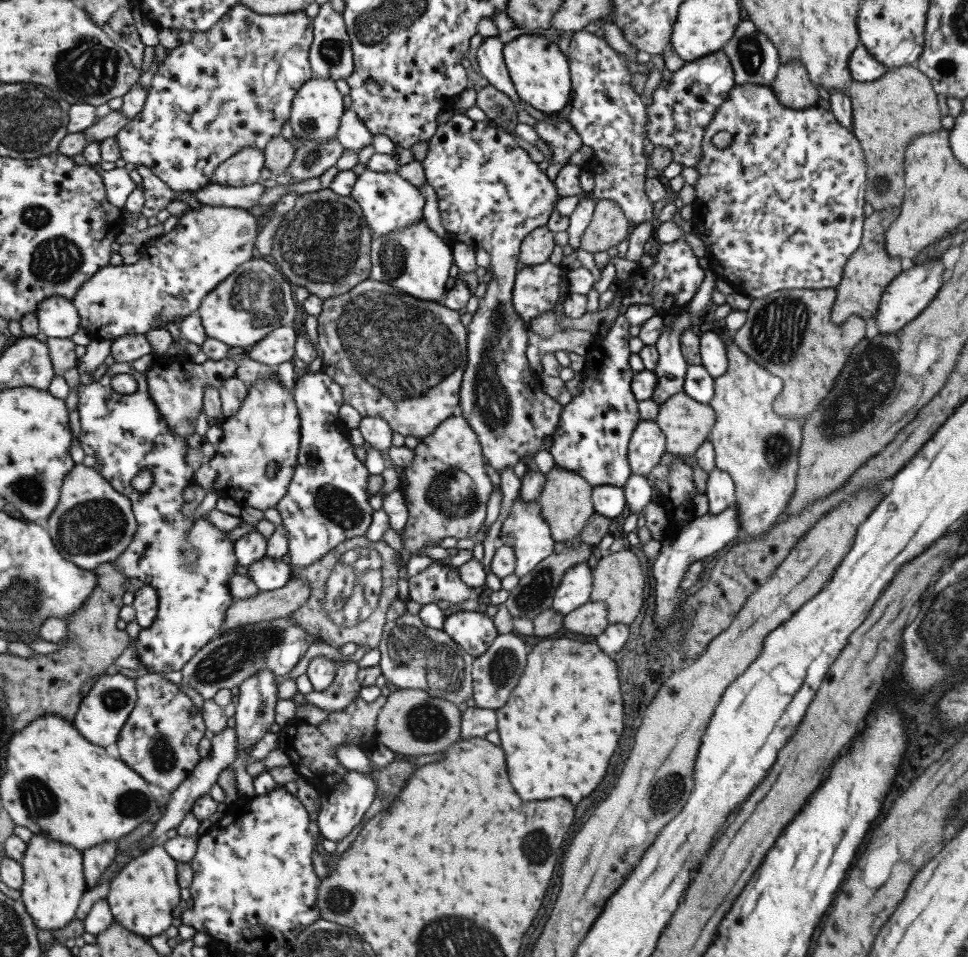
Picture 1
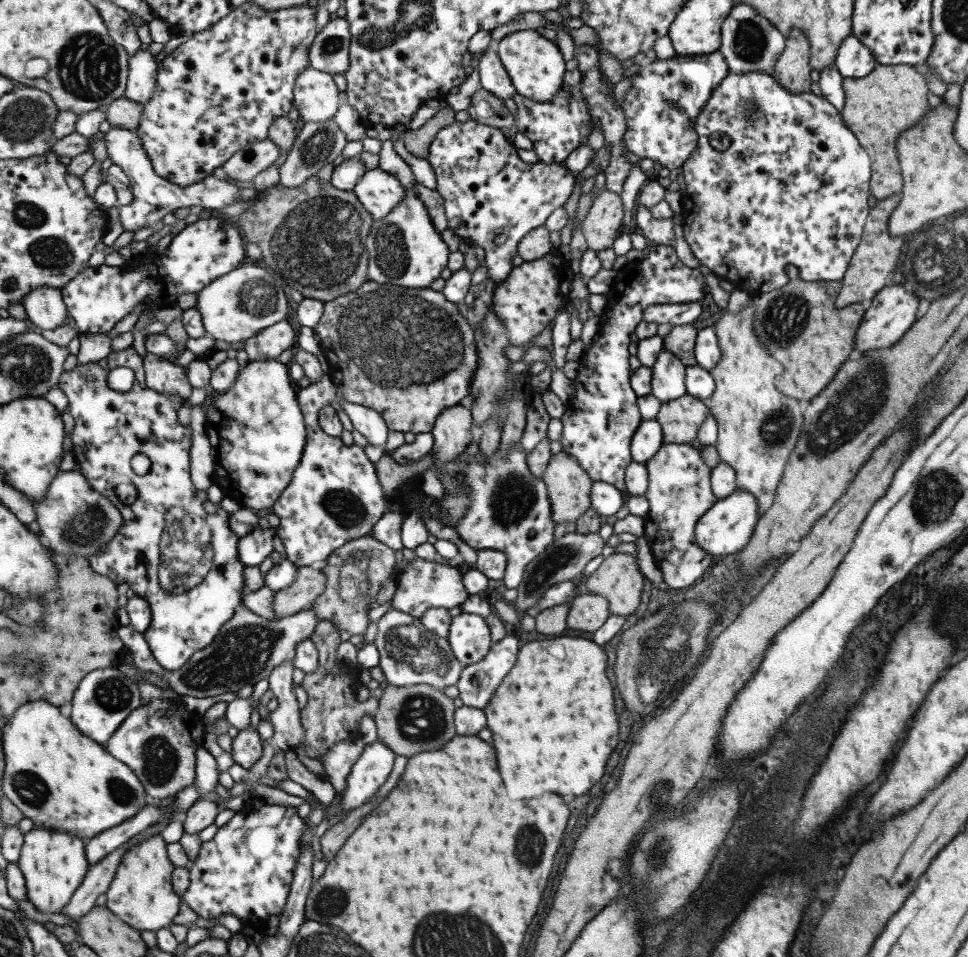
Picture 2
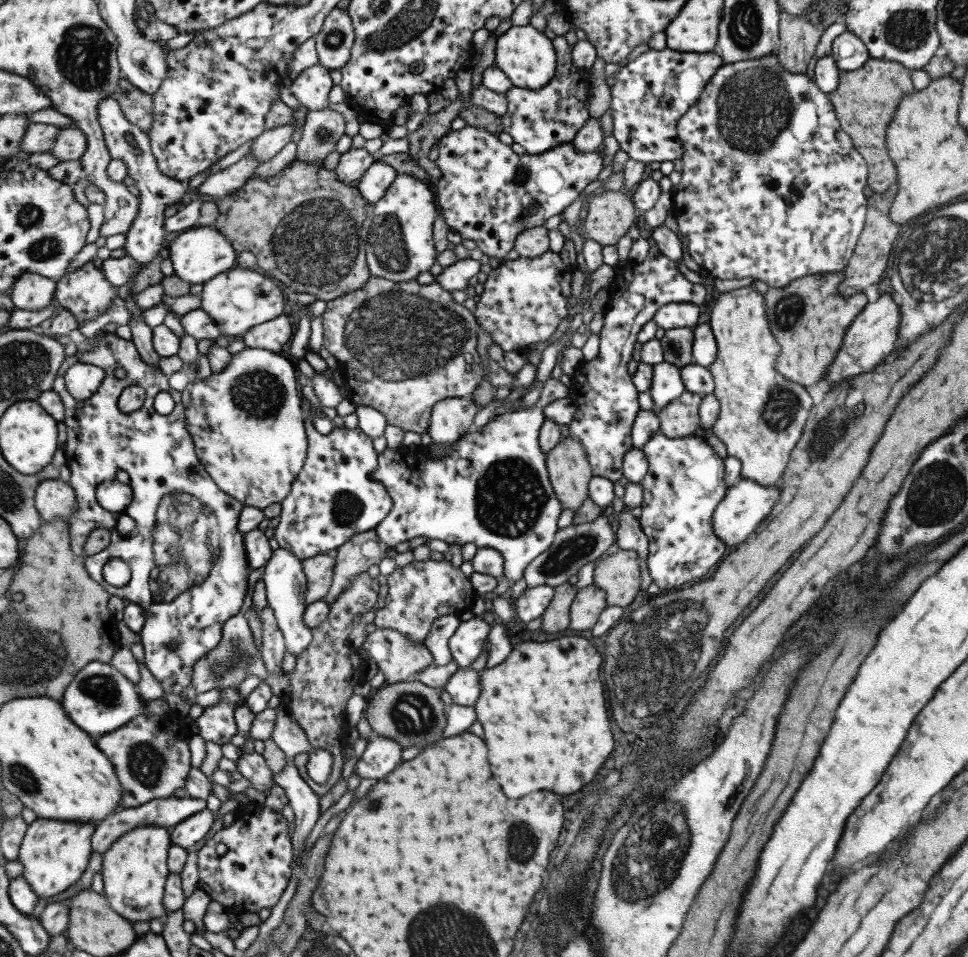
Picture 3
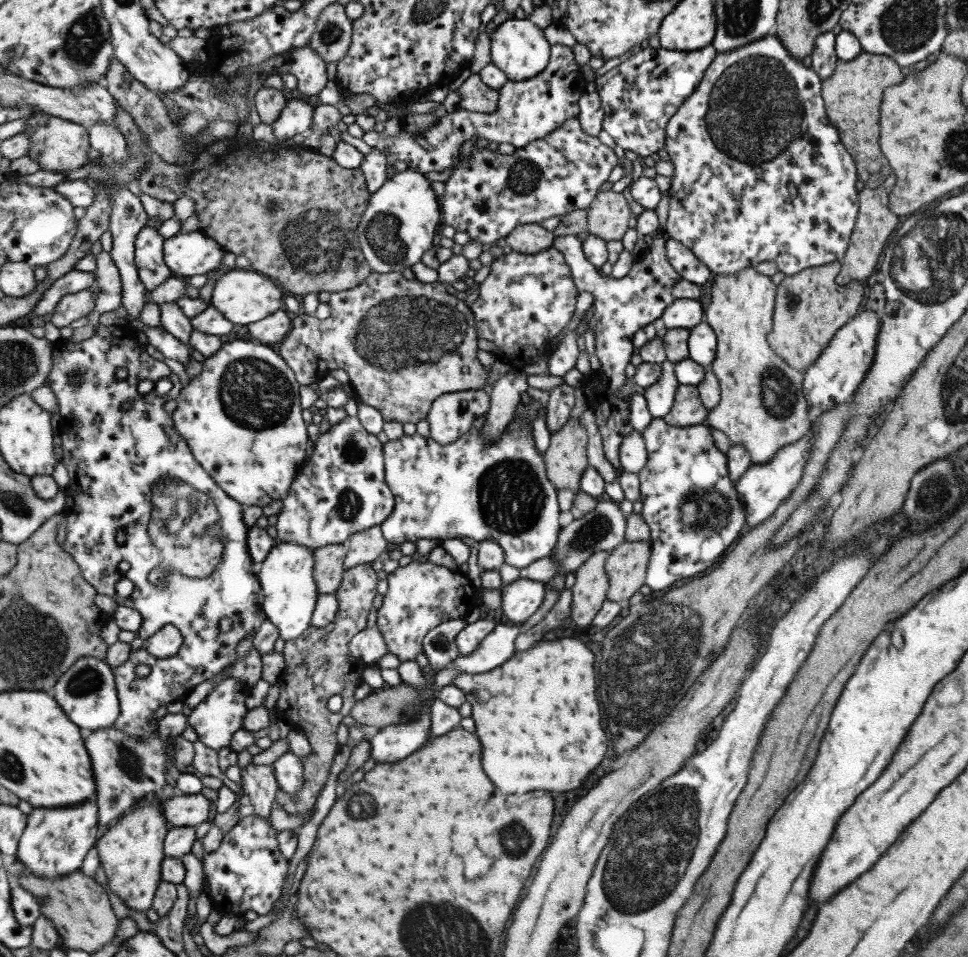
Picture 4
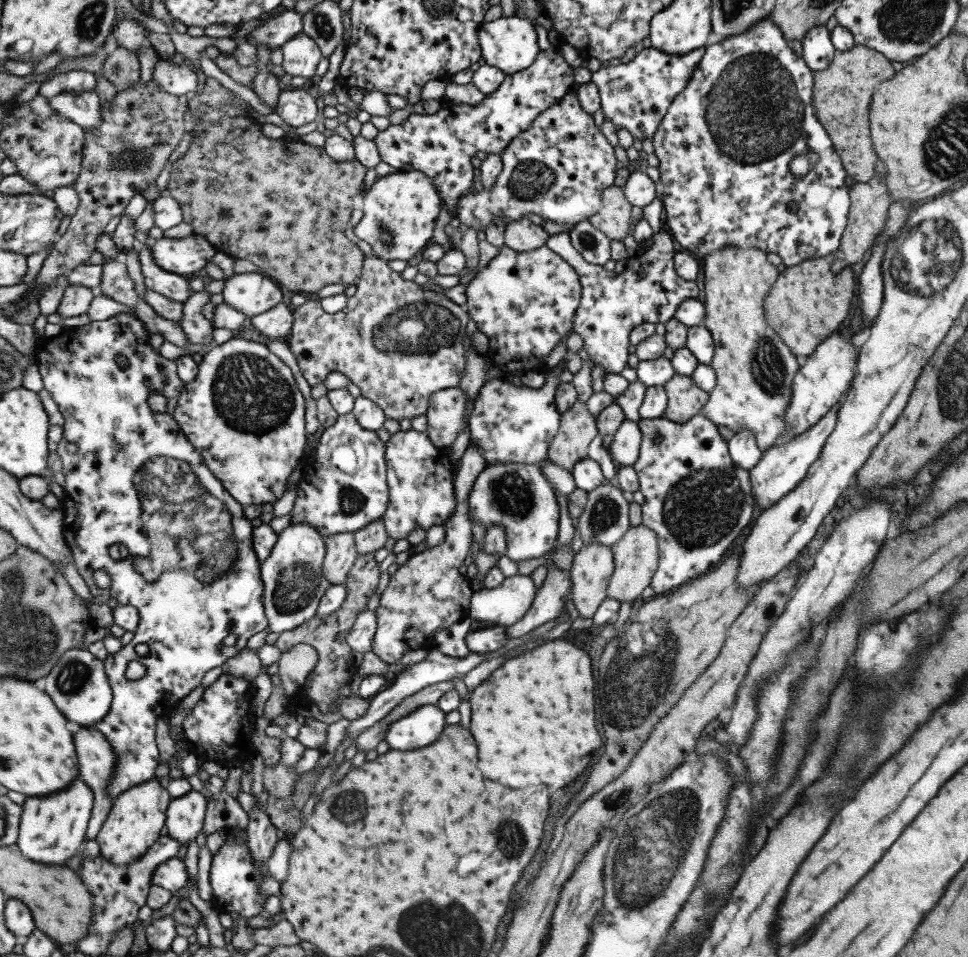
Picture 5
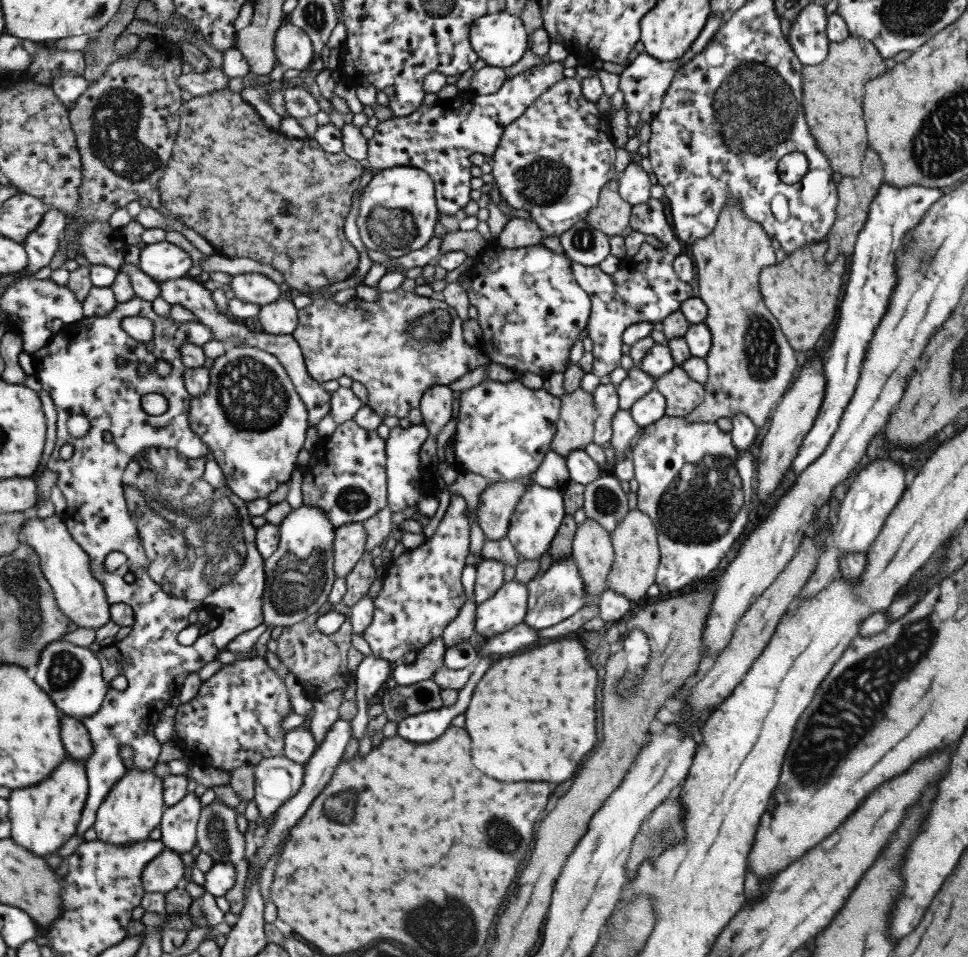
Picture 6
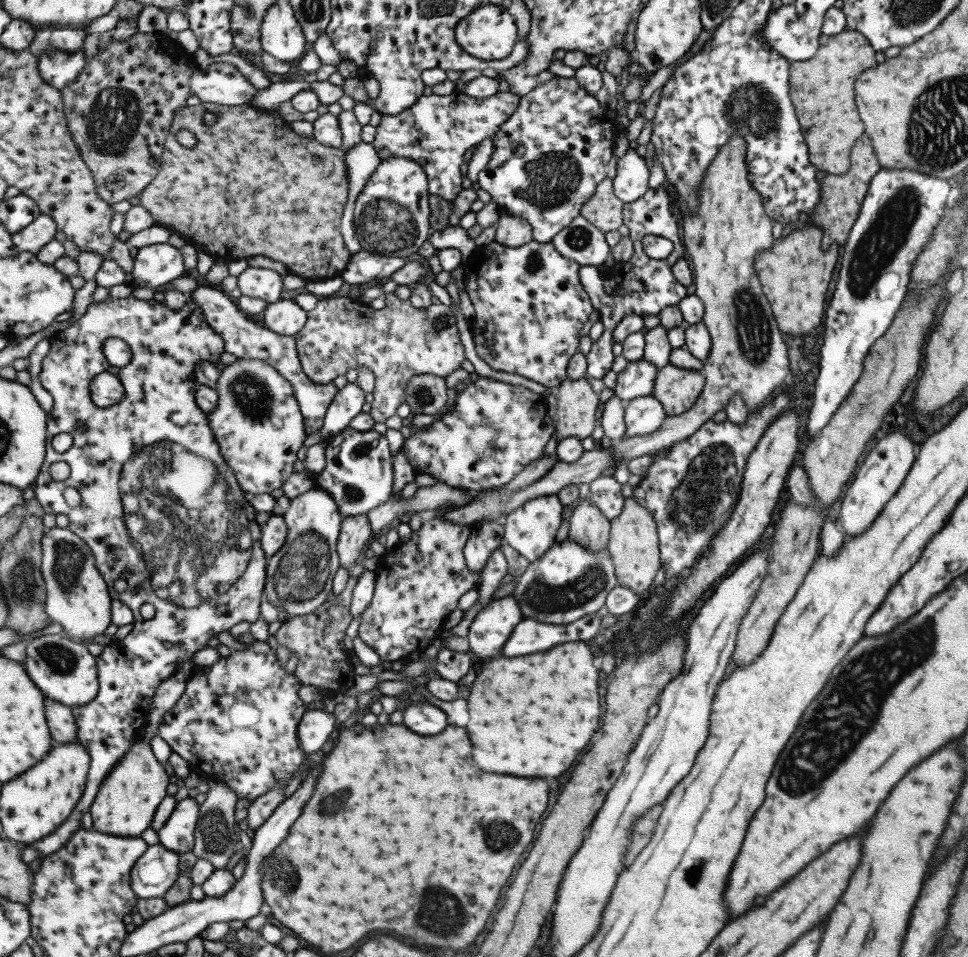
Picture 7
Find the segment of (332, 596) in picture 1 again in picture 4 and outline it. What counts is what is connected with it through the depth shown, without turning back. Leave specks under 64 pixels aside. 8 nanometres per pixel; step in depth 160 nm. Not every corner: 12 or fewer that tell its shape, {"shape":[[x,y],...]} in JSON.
{"shape":[[381,525],[349,537],[345,570],[392,548]]}

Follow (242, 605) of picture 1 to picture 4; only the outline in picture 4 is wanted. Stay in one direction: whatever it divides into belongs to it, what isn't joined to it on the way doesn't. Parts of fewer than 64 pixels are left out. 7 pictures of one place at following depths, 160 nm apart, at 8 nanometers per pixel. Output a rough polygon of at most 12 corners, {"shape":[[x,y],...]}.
{"shape":[[347,543],[316,548],[321,595],[344,581]]}

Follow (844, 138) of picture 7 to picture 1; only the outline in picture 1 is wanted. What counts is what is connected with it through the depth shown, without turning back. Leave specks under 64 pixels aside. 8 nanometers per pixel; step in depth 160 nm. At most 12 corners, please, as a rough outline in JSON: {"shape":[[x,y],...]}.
{"shape":[[909,65],[845,89],[865,202],[899,208],[905,147],[939,130],[936,92]]}

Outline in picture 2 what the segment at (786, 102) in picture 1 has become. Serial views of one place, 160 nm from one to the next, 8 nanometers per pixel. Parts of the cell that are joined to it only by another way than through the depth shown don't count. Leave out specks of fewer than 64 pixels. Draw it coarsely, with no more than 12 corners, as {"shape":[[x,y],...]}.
{"shape":[[789,29],[771,76],[791,94],[809,92],[809,44]]}

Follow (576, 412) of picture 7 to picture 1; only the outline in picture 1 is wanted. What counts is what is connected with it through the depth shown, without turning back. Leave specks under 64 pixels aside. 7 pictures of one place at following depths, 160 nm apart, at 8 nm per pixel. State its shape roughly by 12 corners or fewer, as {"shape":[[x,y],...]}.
{"shape":[[553,465],[536,498],[551,538],[578,536],[593,487]]}

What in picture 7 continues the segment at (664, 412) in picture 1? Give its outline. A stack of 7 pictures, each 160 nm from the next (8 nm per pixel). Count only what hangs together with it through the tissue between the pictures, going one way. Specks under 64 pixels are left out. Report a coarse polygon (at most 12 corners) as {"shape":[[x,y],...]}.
{"shape":[[667,363],[651,392],[666,415],[685,412],[702,392],[704,376]]}

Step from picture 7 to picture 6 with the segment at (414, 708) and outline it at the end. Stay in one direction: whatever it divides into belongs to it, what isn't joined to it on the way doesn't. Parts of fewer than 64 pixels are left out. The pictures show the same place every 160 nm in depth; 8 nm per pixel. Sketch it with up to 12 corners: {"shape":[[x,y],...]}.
{"shape":[[483,656],[453,706],[422,712],[398,723],[411,742],[441,738],[453,718],[467,712],[473,690],[494,658]]}

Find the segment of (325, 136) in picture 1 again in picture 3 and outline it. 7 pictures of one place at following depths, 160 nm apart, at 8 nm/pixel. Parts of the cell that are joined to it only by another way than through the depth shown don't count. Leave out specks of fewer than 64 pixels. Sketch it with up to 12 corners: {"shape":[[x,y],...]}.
{"shape":[[318,62],[289,87],[299,104],[331,106],[331,69]]}

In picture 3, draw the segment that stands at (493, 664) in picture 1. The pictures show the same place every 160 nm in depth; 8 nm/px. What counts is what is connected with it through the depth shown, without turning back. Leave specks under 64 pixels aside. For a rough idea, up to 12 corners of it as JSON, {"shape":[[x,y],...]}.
{"shape":[[461,668],[445,685],[453,704],[475,706],[480,671]]}

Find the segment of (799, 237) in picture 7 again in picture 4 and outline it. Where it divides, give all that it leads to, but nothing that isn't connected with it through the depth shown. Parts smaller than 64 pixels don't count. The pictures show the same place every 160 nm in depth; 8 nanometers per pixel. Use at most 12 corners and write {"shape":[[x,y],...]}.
{"shape":[[840,263],[776,286],[768,345],[805,370],[860,311]]}

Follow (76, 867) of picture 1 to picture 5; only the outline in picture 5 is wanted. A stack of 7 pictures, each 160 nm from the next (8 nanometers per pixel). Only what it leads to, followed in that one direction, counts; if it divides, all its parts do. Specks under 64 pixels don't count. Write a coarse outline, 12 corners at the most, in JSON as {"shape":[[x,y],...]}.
{"shape":[[96,794],[27,797],[16,845],[63,866],[84,846]]}

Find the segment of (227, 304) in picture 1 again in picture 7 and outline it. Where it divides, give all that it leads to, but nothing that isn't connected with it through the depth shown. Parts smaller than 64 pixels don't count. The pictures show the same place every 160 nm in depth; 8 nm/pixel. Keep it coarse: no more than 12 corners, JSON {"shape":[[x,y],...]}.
{"shape":[[246,268],[237,278],[242,296],[281,300],[283,277]]}

